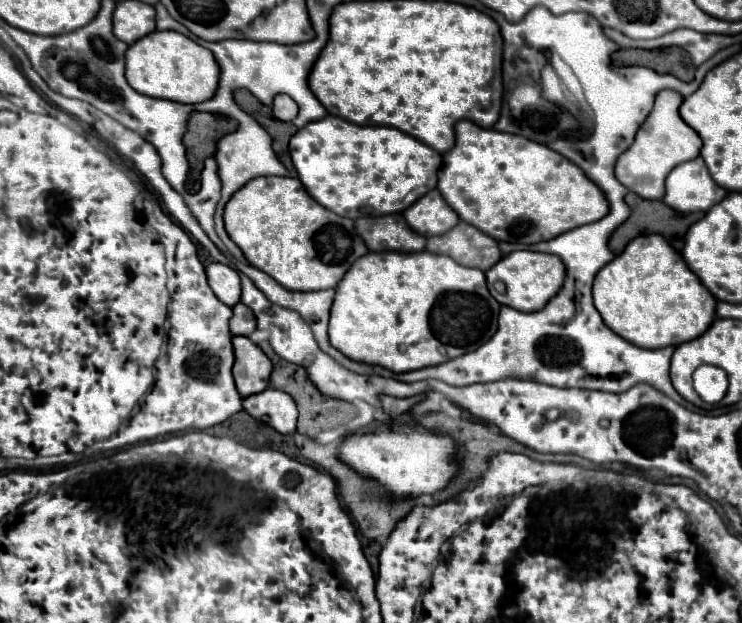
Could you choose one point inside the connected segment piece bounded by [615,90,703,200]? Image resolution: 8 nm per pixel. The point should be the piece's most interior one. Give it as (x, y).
(664, 140)

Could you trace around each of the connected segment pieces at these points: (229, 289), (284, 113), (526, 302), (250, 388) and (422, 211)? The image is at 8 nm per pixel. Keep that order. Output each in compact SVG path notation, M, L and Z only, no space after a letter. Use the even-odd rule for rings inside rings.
M213 262L213 264L205 266L205 274L207 274L207 282L209 282L211 290L215 292L215 296L219 300L223 300L227 306L235 306L239 302L241 280L233 268Z
M277 96L273 100L273 114L275 114L275 118L279 118L283 122L293 120L297 116L297 104L295 104L295 100L289 98L289 96Z
M517 250L517 252L511 252L511 254L503 256L485 276L487 276L489 290L493 292L493 296L497 298L499 304L511 306L511 308L521 310L521 312L537 312L561 290L561 286L565 282L565 274L567 274L565 266L555 254ZM497 280L505 282L505 286L507 286L505 294L499 294L499 292L493 290L493 284Z
M233 336L233 378L239 394L247 398L249 394L259 394L269 386L271 362L247 336Z
M439 190L427 192L421 200L417 200L413 206L409 206L403 212L407 224L421 236L437 236L441 232L447 232L459 222L459 216L449 204L443 200Z

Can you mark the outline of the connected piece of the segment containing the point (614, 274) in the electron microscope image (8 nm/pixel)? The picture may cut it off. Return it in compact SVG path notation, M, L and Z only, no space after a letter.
M661 234L633 238L623 254L601 268L593 282L593 298L603 322L615 334L641 348L679 346L701 336L715 320L717 306L717 298Z

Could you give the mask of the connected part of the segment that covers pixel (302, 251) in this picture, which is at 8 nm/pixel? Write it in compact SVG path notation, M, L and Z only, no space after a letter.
M255 178L225 206L225 230L245 258L287 290L335 288L351 264L367 254L351 218L337 216L317 204L299 178Z

